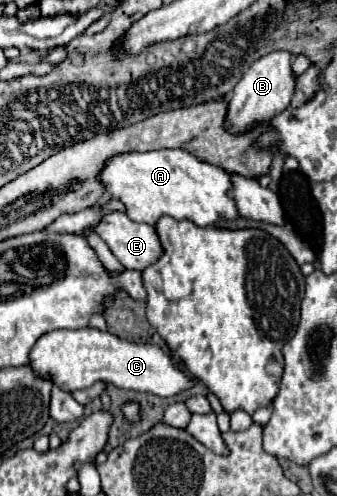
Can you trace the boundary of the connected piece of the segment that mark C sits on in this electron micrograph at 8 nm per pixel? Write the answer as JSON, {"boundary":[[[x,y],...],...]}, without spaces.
{"boundary":[[[92,327],[44,333],[30,351],[28,367],[36,377],[50,379],[64,391],[76,391],[90,387],[96,381],[104,381],[122,389],[148,391],[158,397],[172,397],[194,383],[184,371],[174,367],[172,359],[162,353],[160,347],[122,341],[108,331],[98,331]]]}

